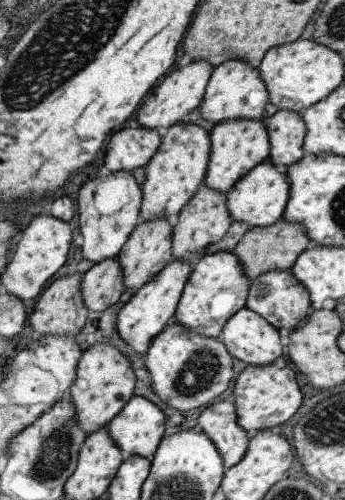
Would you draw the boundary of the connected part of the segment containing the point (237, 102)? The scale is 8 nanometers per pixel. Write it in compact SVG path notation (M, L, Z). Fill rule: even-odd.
M228 59L211 68L205 94L198 107L202 121L217 125L235 119L253 119L253 121L261 119L269 112L268 104L267 91L262 78L259 76L258 68L244 61Z

